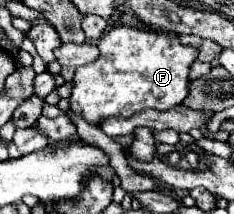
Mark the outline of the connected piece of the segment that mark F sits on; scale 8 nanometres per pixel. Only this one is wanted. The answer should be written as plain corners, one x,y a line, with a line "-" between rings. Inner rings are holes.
116,24
102,36
98,50
98,62
76,70
74,90
70,96
72,110
84,114
92,126
96,126
100,118
130,118
146,108
168,110
182,104
182,100
188,96
188,72
198,56
198,50
184,46
176,34

